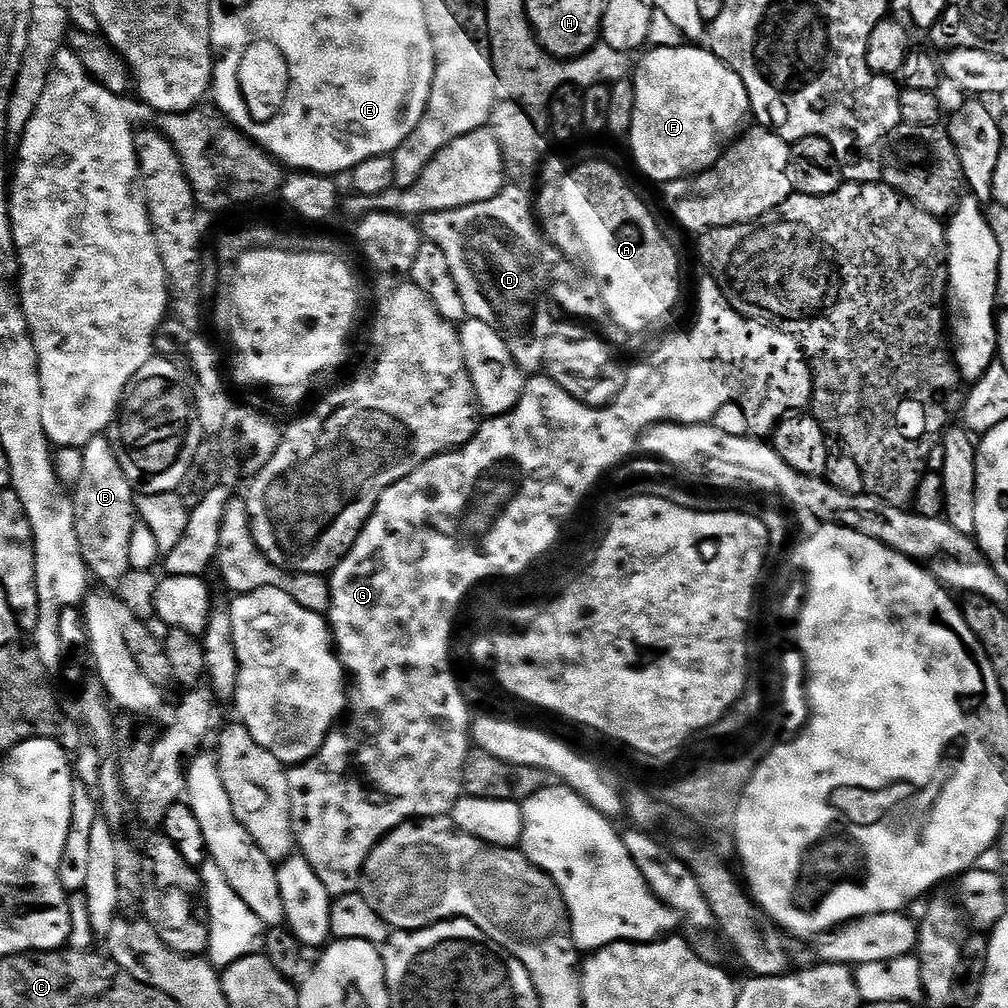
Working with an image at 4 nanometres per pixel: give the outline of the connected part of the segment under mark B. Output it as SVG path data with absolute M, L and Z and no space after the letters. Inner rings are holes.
M104 434L90 438L90 442L82 449L82 478L78 478L72 496L74 526L78 534L80 553L86 562L91 579L93 581L101 580L108 588L115 589L122 582L126 573L133 571L130 562L130 537L134 534L134 526L138 522L137 497L126 474L122 474L122 466L118 466L118 454L114 454L111 439Z

